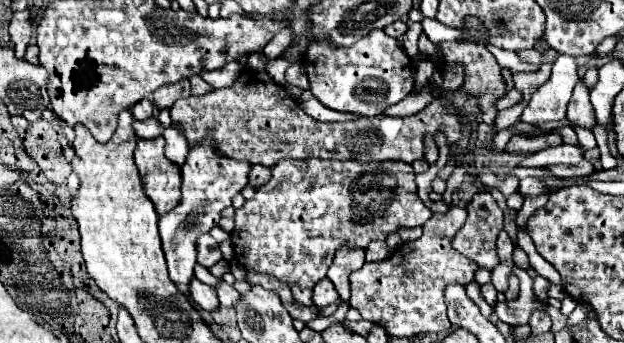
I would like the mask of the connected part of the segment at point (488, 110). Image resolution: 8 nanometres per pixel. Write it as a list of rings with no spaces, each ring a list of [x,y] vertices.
[[[459,40],[459,42],[439,42],[437,44],[439,52],[441,52],[441,64],[447,68],[455,68],[455,66],[463,66],[465,70],[465,80],[461,84],[461,90],[465,90],[469,96],[477,98],[477,104],[483,112],[483,122],[493,126],[497,110],[493,108],[495,100],[499,96],[503,96],[505,92],[505,80],[501,76],[501,66],[497,64],[495,56],[487,50],[485,44],[481,42],[471,42],[471,40]]]

